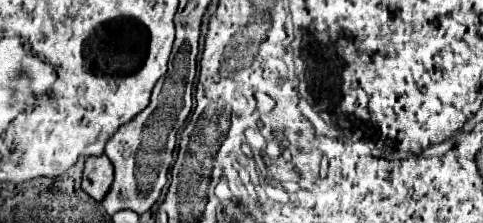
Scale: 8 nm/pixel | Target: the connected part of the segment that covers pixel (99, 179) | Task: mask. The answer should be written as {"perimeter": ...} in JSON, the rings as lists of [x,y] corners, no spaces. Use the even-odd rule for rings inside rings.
{"perimeter":[[[98,156],[98,158],[88,158],[88,160],[86,160],[82,188],[84,188],[96,202],[102,202],[102,200],[104,200],[104,196],[108,194],[112,182],[114,182],[112,162],[110,162],[106,156]]]}

